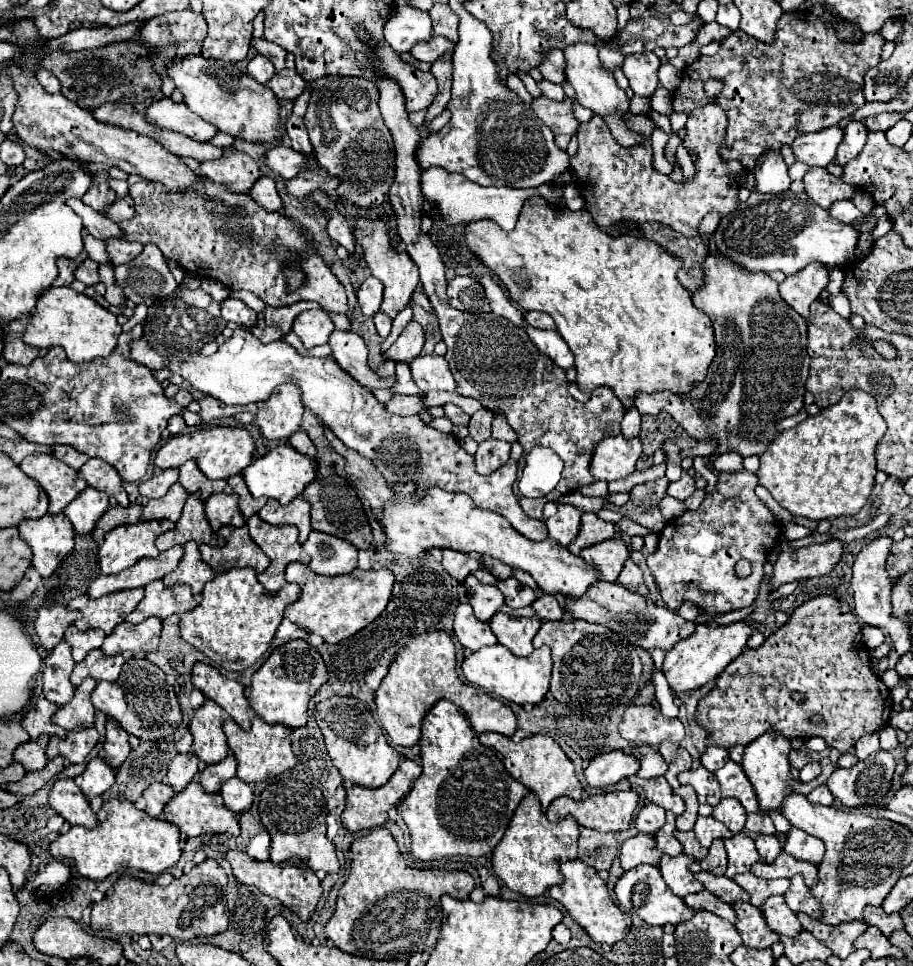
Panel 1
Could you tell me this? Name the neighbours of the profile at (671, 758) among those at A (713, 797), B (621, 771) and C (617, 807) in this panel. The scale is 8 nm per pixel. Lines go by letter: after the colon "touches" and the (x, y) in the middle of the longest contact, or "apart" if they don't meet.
A: touches (679, 773)
B: apart
C: apart

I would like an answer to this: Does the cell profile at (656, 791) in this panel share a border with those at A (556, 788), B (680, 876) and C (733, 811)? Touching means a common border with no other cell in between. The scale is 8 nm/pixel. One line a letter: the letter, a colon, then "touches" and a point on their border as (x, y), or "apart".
A: apart
B: apart
C: apart

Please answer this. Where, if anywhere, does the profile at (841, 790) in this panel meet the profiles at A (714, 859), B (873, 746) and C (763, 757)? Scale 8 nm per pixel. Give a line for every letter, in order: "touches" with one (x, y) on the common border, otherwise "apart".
A: apart
B: touches (870, 756)
C: touches (830, 775)

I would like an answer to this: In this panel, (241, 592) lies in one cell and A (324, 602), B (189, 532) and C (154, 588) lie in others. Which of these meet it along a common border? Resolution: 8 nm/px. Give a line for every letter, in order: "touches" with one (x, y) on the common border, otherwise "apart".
A: touches (296, 598)
B: apart
C: touches (189, 609)

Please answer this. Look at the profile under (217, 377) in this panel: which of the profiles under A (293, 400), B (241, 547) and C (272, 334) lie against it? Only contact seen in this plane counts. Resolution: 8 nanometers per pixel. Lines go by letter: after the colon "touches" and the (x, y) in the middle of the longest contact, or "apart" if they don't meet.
A: touches (287, 383)
B: apart
C: touches (263, 341)

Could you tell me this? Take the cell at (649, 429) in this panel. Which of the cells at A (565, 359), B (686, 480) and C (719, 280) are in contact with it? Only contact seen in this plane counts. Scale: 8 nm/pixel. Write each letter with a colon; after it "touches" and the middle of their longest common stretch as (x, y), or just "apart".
A: apart
B: apart
C: touches (676, 421)

